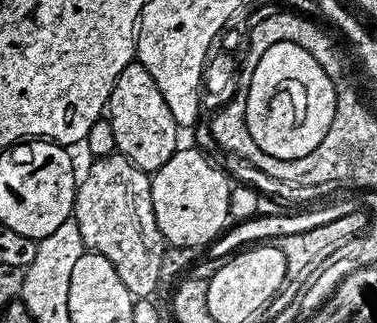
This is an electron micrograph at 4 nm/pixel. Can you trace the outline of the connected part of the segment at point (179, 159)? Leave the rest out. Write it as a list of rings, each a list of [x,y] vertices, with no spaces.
[[[176,151],[159,171],[151,175],[153,213],[164,240],[172,247],[197,246],[202,249],[214,243],[224,234],[231,219],[229,201],[232,186],[226,173],[214,167],[201,152]]]

